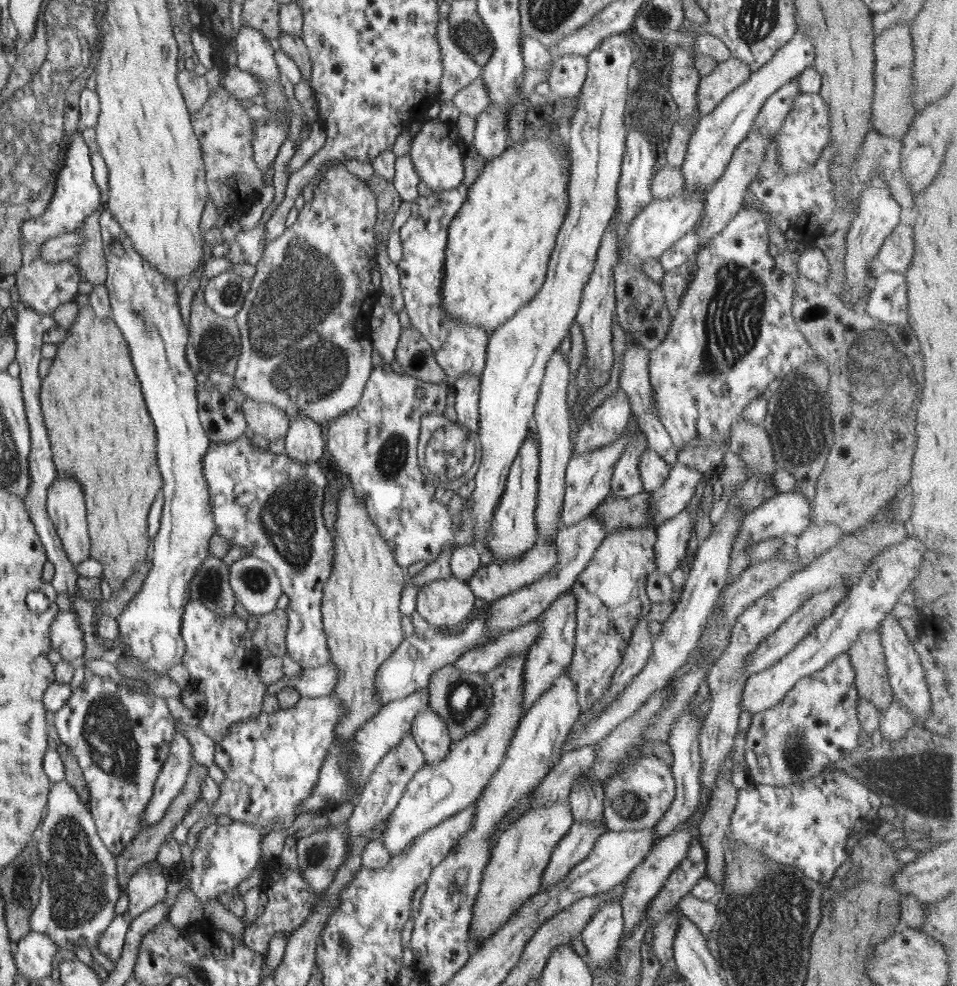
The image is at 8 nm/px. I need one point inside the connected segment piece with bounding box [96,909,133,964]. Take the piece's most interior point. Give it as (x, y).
(111, 944)

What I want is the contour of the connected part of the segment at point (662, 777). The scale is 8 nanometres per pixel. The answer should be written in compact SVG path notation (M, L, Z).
M646 752L628 763L603 785L603 818L608 831L642 830L656 827L675 797L675 780L671 765Z

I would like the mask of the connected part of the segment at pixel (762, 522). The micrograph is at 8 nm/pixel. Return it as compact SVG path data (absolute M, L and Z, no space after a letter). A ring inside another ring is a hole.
M778 491L771 499L768 499L758 508L752 509L743 518L737 537L731 546L731 561L725 588L744 570L750 566L751 560L747 556L747 550L751 544L760 542L763 538L783 537L786 534L799 536L810 522L811 506L803 493L798 491Z

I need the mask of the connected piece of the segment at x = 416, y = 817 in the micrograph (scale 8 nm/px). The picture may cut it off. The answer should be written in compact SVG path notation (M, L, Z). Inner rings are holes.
M511 654L496 668L484 674L486 683L493 688L492 705L488 708L486 722L464 738L452 741L444 760L425 765L409 780L398 807L388 818L381 841L391 857L400 855L422 832L430 831L442 821L460 813L481 795L490 777L498 770L506 756L506 749L524 716L523 672L525 654Z

